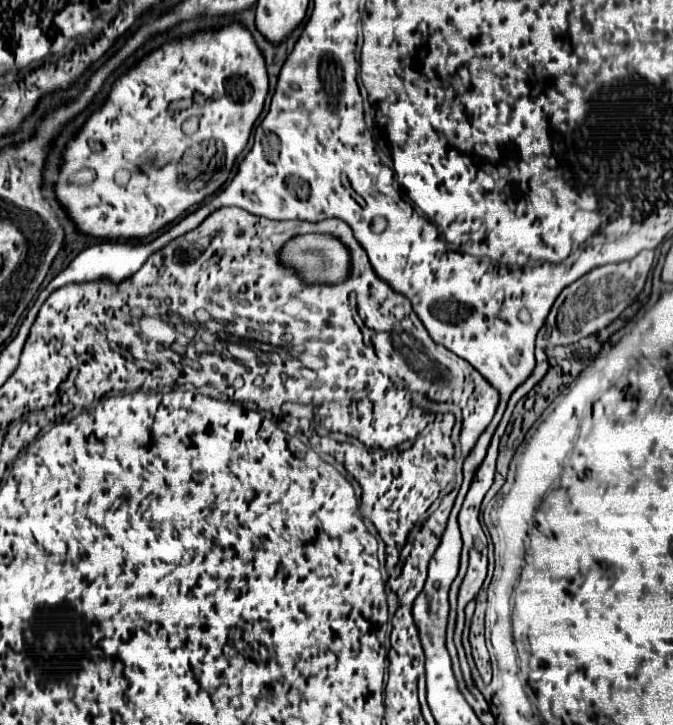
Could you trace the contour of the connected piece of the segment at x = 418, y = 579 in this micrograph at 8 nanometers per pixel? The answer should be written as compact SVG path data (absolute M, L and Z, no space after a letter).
M403 563L400 575L398 577L393 577L393 580L389 581L391 589L398 595L400 599L401 607L406 608L412 607L418 593L422 591L426 580L424 580L424 570L406 570Z

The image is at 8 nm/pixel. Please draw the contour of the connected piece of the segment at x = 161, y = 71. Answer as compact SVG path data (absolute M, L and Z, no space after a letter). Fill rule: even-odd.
M232 24L232 26L226 26L218 32L202 32L202 34L194 34L190 40L178 40L178 42L170 42L170 44L164 44L160 50L152 52L150 56L146 56L136 68L132 68L128 74L124 74L120 80L116 80L116 84L112 86L112 92L106 100L106 104L94 112L90 116L90 120L86 122L86 126L82 128L82 132L76 136L76 140L66 148L66 154L64 154L64 166L58 174L58 184L56 184L56 198L58 202L68 210L70 218L78 224L78 230L84 232L84 234L92 234L96 238L106 238L106 240L118 240L118 238L144 238L144 236L150 236L152 232L158 232L160 228L164 228L166 224L174 222L178 216L182 216L188 208L192 206L198 206L202 204L202 200L210 194L214 194L224 182L226 178L230 176L230 170L234 166L234 160L236 156L244 150L244 146L248 144L248 138L250 138L250 132L252 132L252 126L254 122L258 120L262 108L264 108L264 100L266 100L266 94L268 94L268 74L266 74L266 64L264 64L264 58L252 38L252 34L242 28L240 24ZM204 140L218 140L224 144L224 156L226 156L226 170L220 170L214 174L214 178L208 182L208 186L192 192L192 190L186 190L186 188L178 188L178 162L182 158L182 154L192 146L192 144L200 144Z

